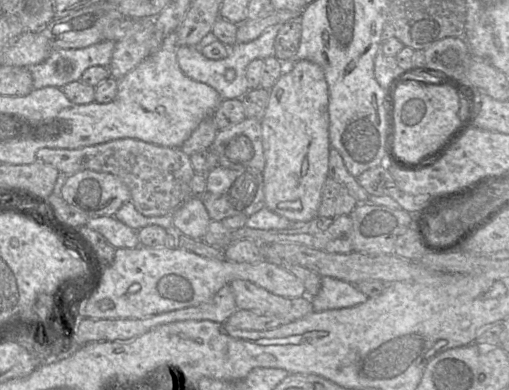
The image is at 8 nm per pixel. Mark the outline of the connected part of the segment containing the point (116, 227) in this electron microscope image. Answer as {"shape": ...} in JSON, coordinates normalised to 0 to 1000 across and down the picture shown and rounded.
{"shape":[[[224,554],[175,559],[171,582],[200,600],[224,636],[267,636],[275,631],[271,592],[240,572]]]}

